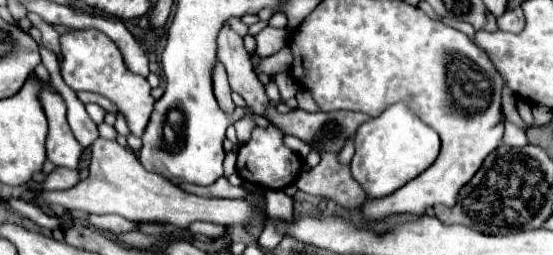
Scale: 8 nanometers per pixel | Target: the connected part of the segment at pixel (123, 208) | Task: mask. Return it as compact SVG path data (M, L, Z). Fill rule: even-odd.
M97 139L91 145L89 177L65 191L39 191L39 205L61 205L65 209L81 209L89 214L118 214L135 223L171 223L187 229L195 221L209 221L217 225L251 225L253 205L247 199L205 199L187 193L167 181L165 177L143 169L131 149L123 149L117 141Z

